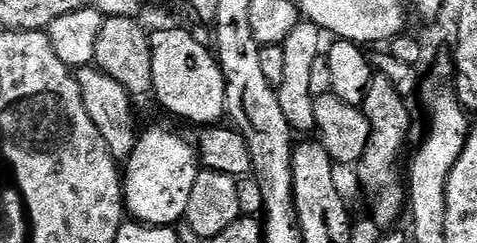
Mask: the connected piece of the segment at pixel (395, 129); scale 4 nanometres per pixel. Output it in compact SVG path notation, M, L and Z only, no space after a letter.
M374 72L369 90L365 96L363 112L369 124L369 142L367 151L362 155L355 172L361 176L361 185L365 188L365 193L369 196L369 209L373 212L373 221L381 227L393 227L401 217L401 208L404 210L407 205L407 185L403 180L403 167L401 171L401 148L405 145L405 136L409 133L409 104L410 102L395 91L395 83L387 79L387 75Z

